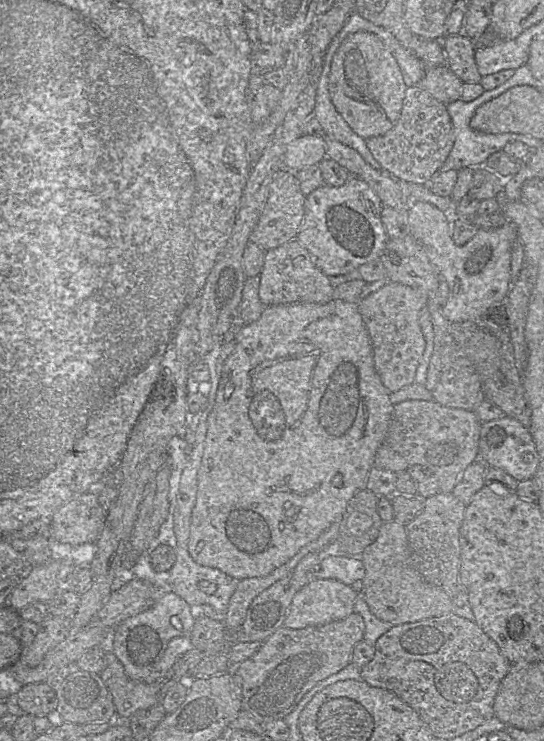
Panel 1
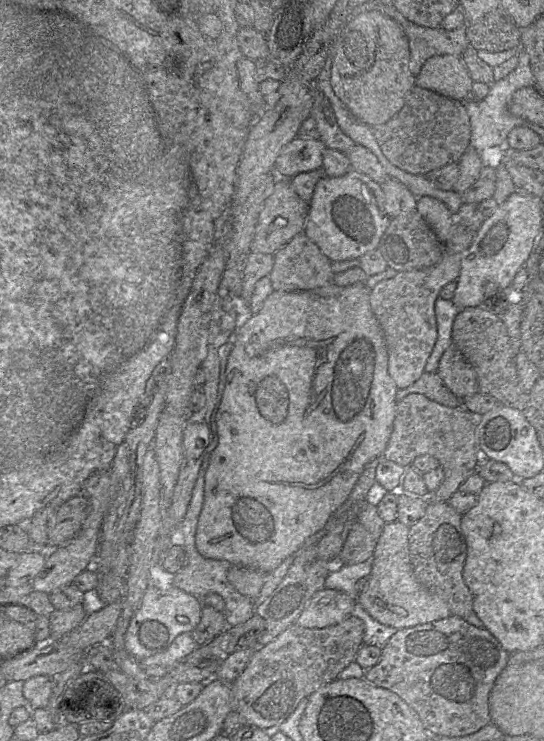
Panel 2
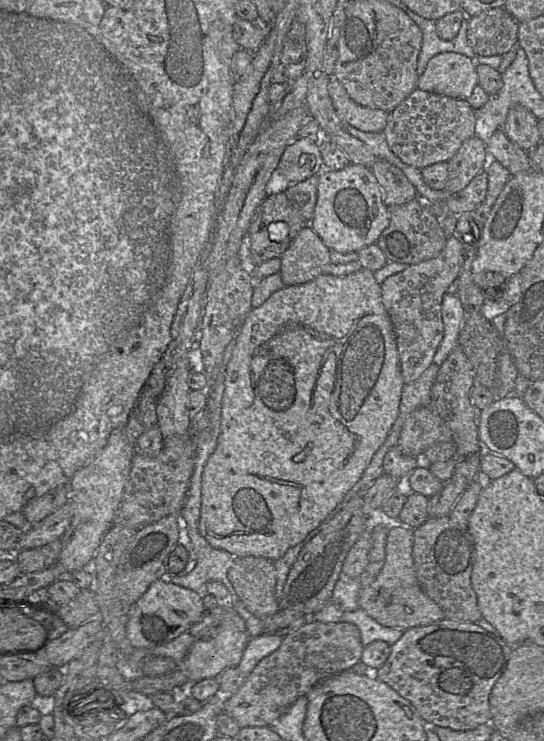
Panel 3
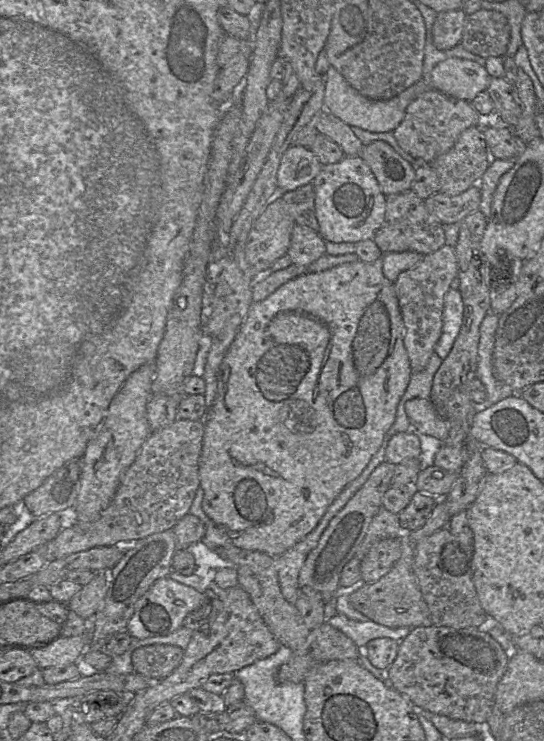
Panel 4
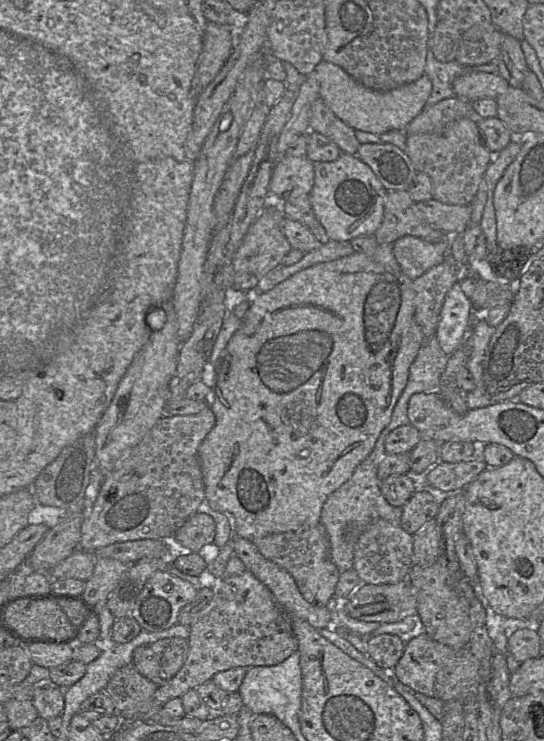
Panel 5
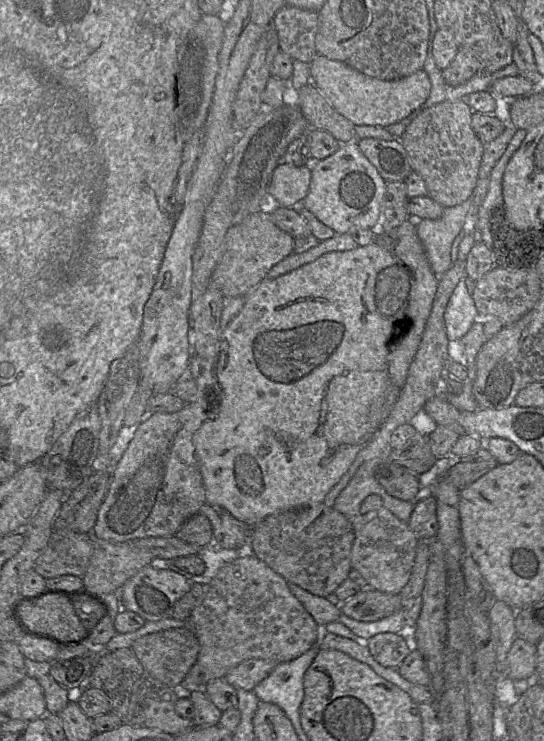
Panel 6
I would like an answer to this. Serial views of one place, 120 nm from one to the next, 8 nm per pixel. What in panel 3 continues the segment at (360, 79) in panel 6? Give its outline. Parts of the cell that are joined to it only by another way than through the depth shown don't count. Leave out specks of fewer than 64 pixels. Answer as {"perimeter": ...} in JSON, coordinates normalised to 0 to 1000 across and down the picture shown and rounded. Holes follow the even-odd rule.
{"perimeter":[[[614,101],[607,104],[603,126],[629,173],[631,167],[640,167],[667,178],[704,178],[717,152],[651,138]]]}

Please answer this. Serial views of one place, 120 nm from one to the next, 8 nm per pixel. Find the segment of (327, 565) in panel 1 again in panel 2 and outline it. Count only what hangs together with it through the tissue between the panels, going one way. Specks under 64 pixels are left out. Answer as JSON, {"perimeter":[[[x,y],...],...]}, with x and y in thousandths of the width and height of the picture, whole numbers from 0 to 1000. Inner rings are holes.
{"perimeter":[[[684,757],[638,762],[632,761],[623,769],[608,772],[597,784],[597,792],[636,800],[654,811],[658,810],[656,784],[676,779],[684,769]]]}

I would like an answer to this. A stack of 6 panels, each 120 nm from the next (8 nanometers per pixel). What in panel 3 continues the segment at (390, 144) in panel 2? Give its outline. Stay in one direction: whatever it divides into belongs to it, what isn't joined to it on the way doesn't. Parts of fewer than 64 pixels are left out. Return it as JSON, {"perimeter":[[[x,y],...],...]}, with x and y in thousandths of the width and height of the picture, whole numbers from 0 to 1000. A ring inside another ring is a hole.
{"perimeter":[[[761,121],[713,157],[704,175],[719,204],[748,223],[770,229],[822,220],[851,192],[873,181],[875,158],[858,135]]]}

